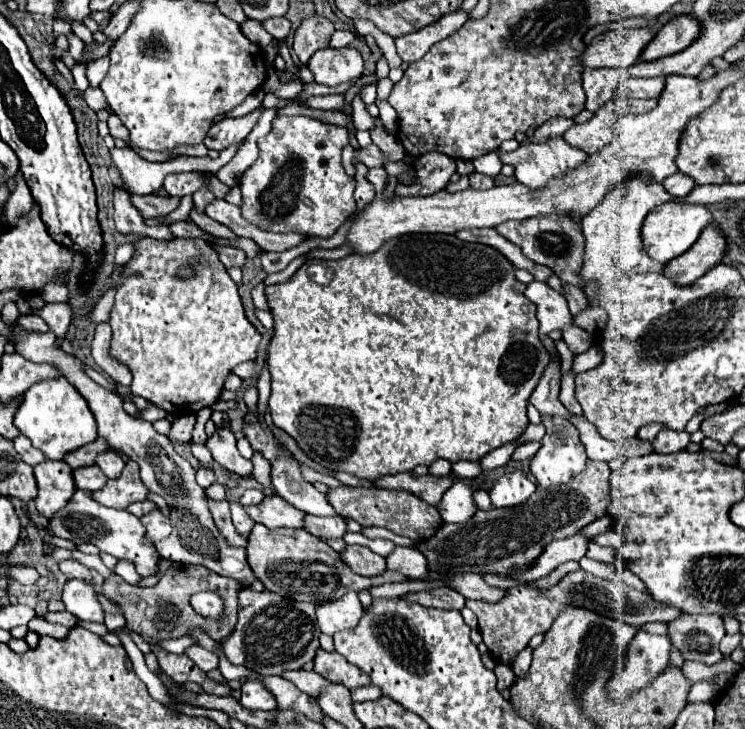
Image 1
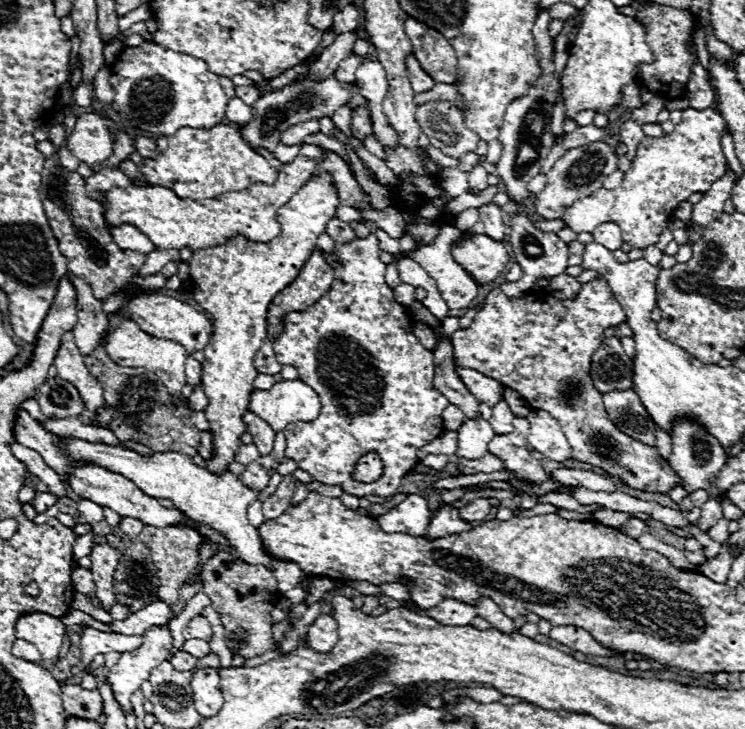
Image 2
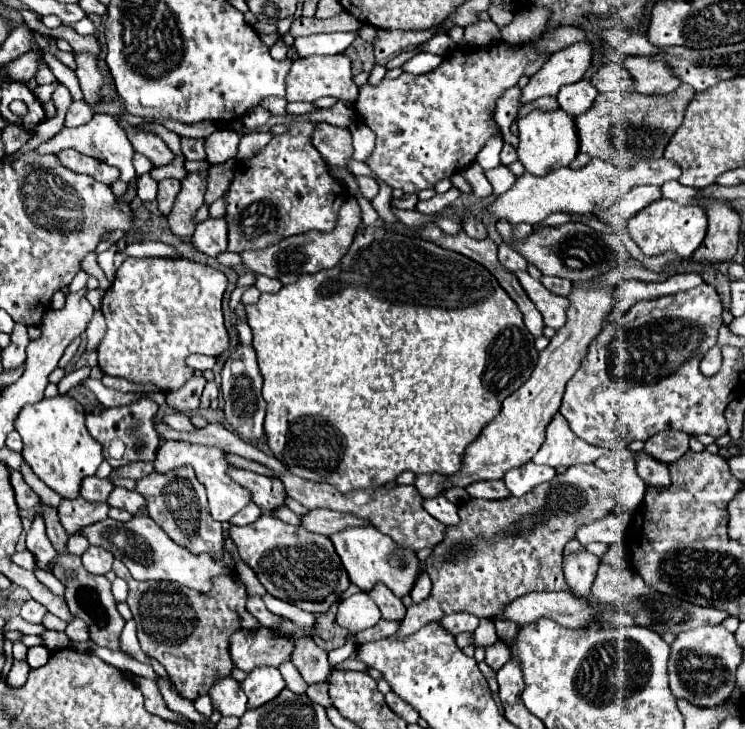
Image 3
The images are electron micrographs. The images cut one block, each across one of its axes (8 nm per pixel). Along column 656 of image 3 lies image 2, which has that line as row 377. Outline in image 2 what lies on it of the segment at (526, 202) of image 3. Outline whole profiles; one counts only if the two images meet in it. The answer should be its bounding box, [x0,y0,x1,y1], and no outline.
[102,320,186,402]

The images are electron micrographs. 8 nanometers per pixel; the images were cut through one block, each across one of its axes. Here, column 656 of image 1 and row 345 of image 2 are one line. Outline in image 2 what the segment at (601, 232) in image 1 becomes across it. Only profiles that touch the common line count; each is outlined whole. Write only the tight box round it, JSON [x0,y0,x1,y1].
[118,290,282,376]

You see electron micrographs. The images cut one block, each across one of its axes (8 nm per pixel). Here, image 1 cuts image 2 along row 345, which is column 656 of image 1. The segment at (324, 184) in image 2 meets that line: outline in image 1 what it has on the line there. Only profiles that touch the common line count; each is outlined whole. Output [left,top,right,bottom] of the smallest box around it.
[642,202,712,262]

